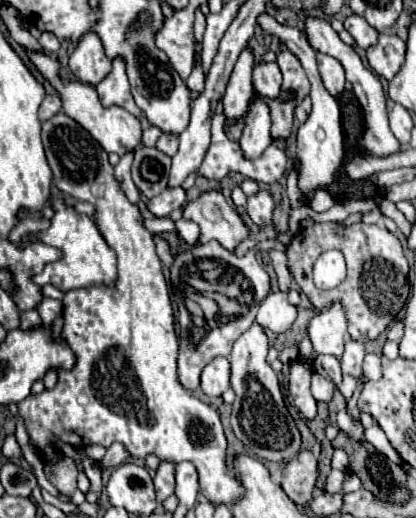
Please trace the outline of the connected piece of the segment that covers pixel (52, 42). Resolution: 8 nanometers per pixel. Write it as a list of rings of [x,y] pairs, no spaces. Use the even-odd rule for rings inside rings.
[[[44,32],[38,42],[44,46],[44,50],[46,50],[48,54],[58,52],[58,48],[60,48],[60,42],[58,42],[58,38],[56,38],[52,32]]]

